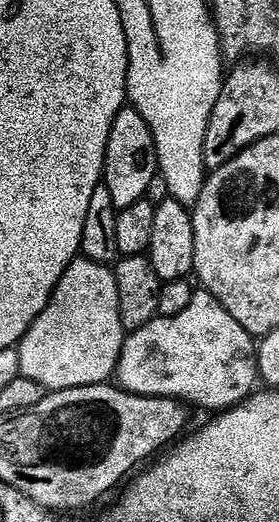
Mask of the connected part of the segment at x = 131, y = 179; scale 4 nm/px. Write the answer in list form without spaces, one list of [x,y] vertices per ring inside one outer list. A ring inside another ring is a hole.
[[[135,109],[121,110],[119,116],[115,116],[115,124],[107,140],[103,175],[103,185],[111,192],[111,200],[117,211],[131,208],[131,204],[142,201],[148,195],[151,180],[157,177],[159,177],[159,171],[155,152],[155,136],[151,128],[147,128],[147,120],[143,120],[143,116],[139,116],[139,112]]]

